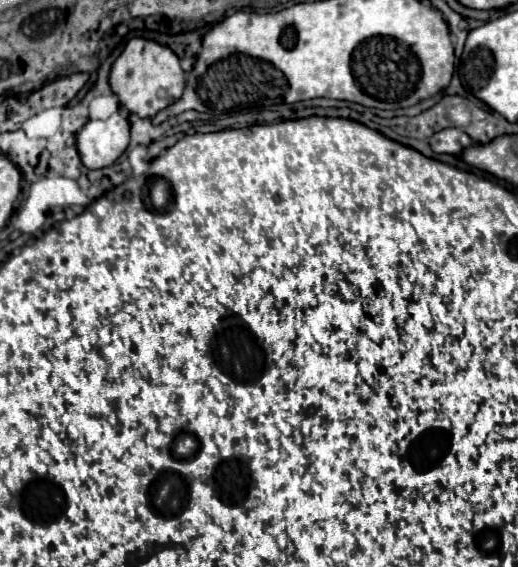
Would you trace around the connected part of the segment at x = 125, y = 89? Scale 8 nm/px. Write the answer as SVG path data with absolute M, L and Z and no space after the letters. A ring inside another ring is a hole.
M131 38L111 68L109 84L119 96L123 108L141 118L151 118L181 98L185 88L185 72L179 66L179 58L167 46L145 38Z

